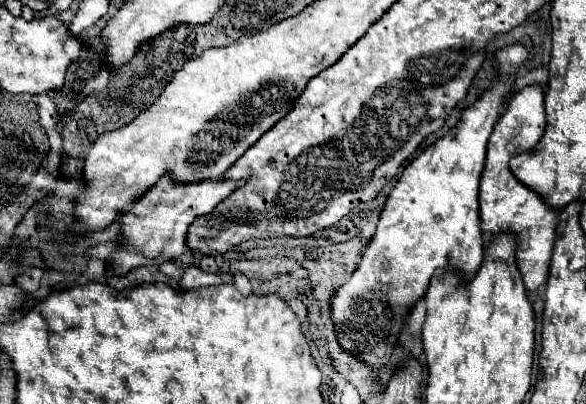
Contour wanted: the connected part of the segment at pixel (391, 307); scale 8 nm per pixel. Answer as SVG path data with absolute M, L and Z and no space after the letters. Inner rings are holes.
M520 44L506 46L496 54L496 64L500 68L498 82L494 82L490 92L486 92L480 100L476 100L470 108L462 112L460 122L444 138L436 140L436 144L426 148L422 156L418 156L404 168L400 180L386 198L384 210L380 212L376 224L376 232L362 252L356 274L350 276L350 280L344 282L340 288L336 288L332 296L330 318L334 322L336 342L342 346L344 352L352 354L358 360L364 360L364 364L372 370L380 370L390 362L392 350L398 344L402 322L408 318L414 304L424 296L428 282L436 270L454 270L462 274L464 282L468 282L482 264L484 242L478 214L478 182L486 162L486 144L498 120L504 96L514 82L514 72L526 60L526 56L528 52Z

